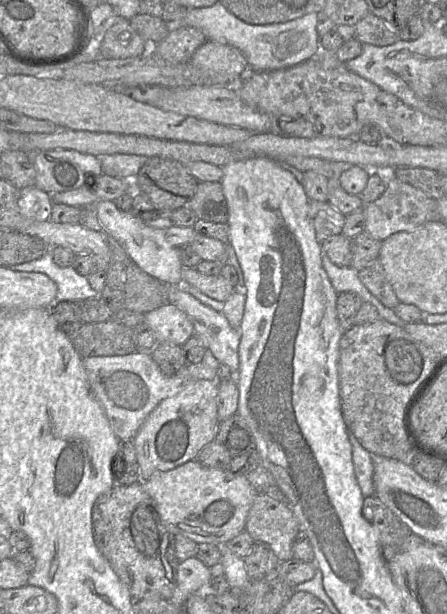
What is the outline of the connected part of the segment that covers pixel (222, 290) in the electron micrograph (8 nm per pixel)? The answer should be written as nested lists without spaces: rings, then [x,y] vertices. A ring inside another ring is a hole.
[[[183,268],[182,284],[193,286],[208,297],[221,302],[226,301],[235,288],[222,275],[205,275],[195,268]]]

